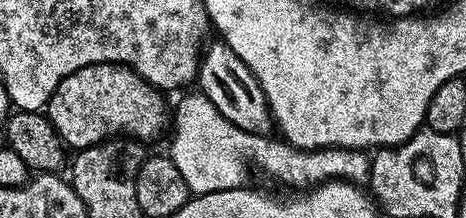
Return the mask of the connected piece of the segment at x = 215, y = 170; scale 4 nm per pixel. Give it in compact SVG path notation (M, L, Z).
M192 90L188 96L183 96L179 100L179 105L173 108L173 131L171 136L171 149L169 155L173 166L181 170L181 178L185 178L185 186L196 196L213 194L221 190L233 190L244 187L248 183L247 171L250 168L263 168L267 176L273 176L283 184L288 184L291 190L306 190L315 188L318 184L328 184L330 180L345 180L348 184L358 184L360 186L368 183L371 174L372 157L366 151L357 148L298 148L287 143L282 138L274 138L270 135L258 136L249 134L229 122L209 98L205 98L203 93Z

